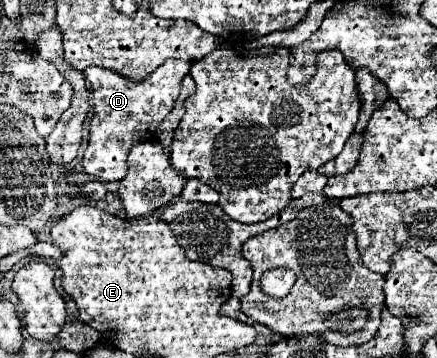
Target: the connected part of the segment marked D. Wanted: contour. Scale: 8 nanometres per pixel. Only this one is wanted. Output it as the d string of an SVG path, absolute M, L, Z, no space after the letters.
M165 61L147 79L131 81L111 69L87 67L83 75L93 89L95 113L89 123L89 143L83 155L83 169L101 181L121 181L127 173L125 159L131 145L155 139L155 131L173 109L181 81L189 69L189 61Z

